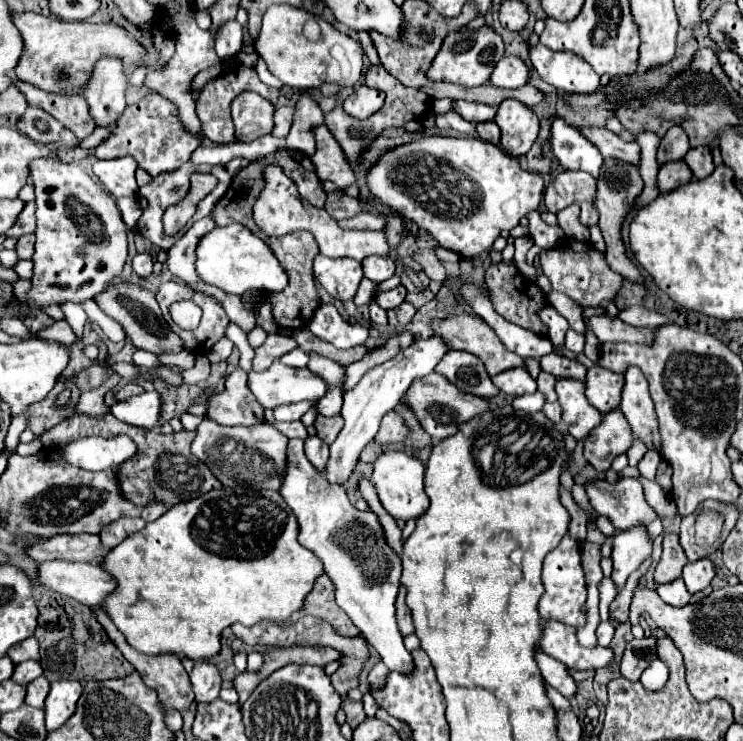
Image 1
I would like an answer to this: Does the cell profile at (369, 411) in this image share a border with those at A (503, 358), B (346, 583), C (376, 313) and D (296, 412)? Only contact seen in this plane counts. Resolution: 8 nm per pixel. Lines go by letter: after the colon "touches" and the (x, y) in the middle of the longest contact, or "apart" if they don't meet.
A: touches (444, 340)
B: touches (328, 481)
C: apart
D: apart

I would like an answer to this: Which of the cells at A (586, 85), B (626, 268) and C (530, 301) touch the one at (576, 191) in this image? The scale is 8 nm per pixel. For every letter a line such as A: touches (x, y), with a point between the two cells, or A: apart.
A: apart
B: touches (593, 204)
C: apart

